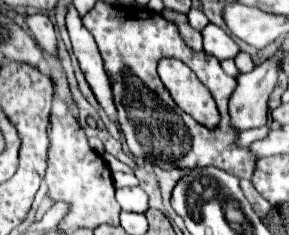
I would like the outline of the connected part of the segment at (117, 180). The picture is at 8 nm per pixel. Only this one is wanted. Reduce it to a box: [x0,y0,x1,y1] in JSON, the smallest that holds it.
[113,172,139,188]

